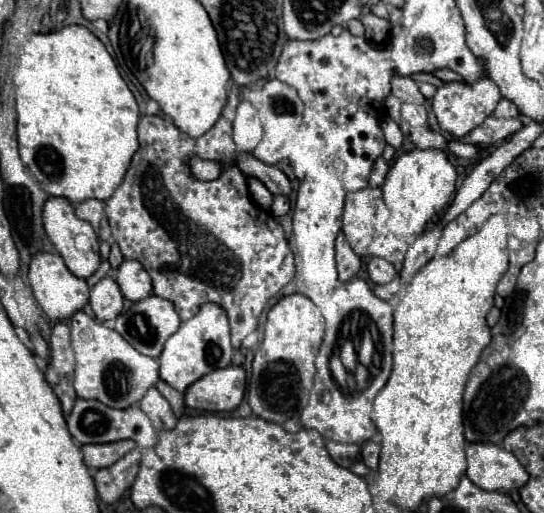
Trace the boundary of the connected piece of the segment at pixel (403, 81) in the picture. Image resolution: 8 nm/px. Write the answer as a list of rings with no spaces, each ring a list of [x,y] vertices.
[[[395,75],[391,81],[391,87],[393,87],[393,95],[399,97],[403,103],[419,103],[419,105],[425,103],[425,97],[421,95],[417,83],[411,77]]]

